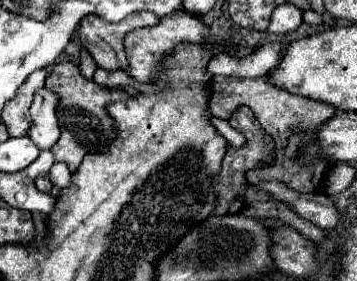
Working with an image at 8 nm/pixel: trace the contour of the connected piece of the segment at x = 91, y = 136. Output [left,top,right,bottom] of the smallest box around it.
[46,63,130,173]

